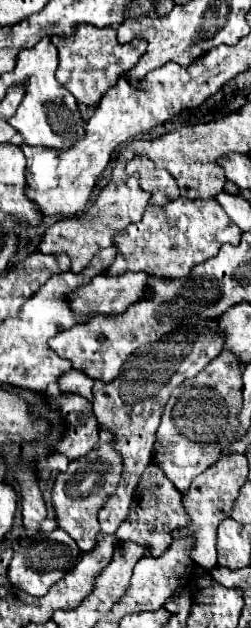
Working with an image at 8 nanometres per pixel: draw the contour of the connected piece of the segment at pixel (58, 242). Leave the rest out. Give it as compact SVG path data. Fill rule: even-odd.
M117 163L117 167L113 169L113 179L107 187L100 189L93 207L85 215L79 215L75 219L61 219L61 221L53 223L43 233L41 243L39 243L39 251L41 253L67 253L71 257L71 271L79 273L89 265L89 261L93 259L93 255L99 249L105 249L111 245L111 237L115 231L123 229L125 225L133 223L133 221L142 219L148 203L149 193L145 193L139 186L138 174L135 173L133 177L129 177L125 173L123 165ZM133 201L137 207L133 205Z

